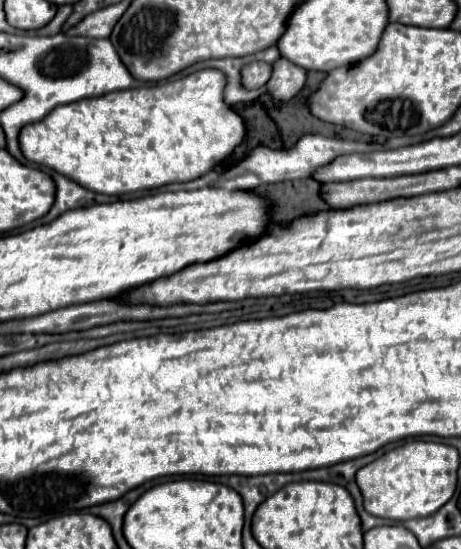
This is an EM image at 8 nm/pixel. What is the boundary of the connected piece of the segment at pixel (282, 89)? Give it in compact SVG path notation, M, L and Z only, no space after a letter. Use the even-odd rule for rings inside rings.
M278 59L272 65L272 77L268 81L268 93L276 101L290 101L306 83L306 69L298 67L288 59Z

